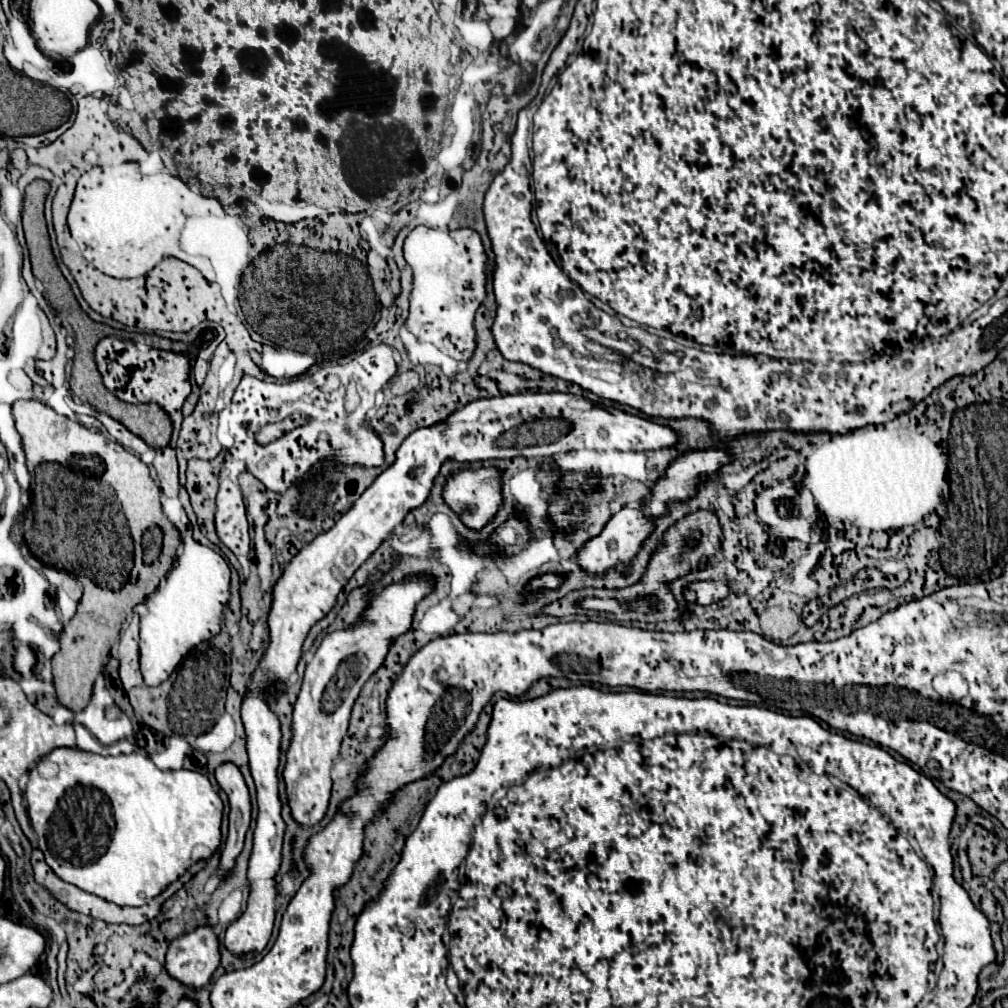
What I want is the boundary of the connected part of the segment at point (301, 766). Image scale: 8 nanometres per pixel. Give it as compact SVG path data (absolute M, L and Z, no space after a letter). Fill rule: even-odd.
M418 573L416 579L404 577L400 583L392 583L382 591L370 591L370 605L362 611L362 615L350 627L328 633L316 649L312 661L306 665L302 691L294 705L292 743L286 753L284 767L288 803L292 817L300 825L316 825L326 815L332 787L330 769L348 731L350 709L364 683L384 663L394 639L410 631L416 605L430 595L434 587L434 575Z

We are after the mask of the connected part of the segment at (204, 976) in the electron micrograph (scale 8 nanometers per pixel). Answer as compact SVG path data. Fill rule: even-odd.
M210 923L200 925L168 945L166 969L188 987L204 987L220 965L218 931Z

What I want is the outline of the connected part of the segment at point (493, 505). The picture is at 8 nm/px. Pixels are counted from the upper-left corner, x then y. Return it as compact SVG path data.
M478 467L478 469L460 469L458 473L448 475L442 497L444 503L460 517L460 521L472 529L472 531L480 531L484 529L484 525L492 523L498 509L504 503L504 495L502 495L502 481L504 481L504 471L500 467Z

